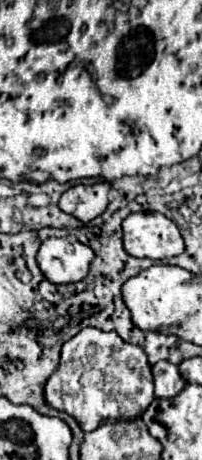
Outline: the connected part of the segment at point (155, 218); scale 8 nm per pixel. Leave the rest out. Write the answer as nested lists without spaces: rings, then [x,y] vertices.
[[[137,212],[123,220],[123,246],[135,258],[171,258],[185,250],[179,228],[159,212]]]

